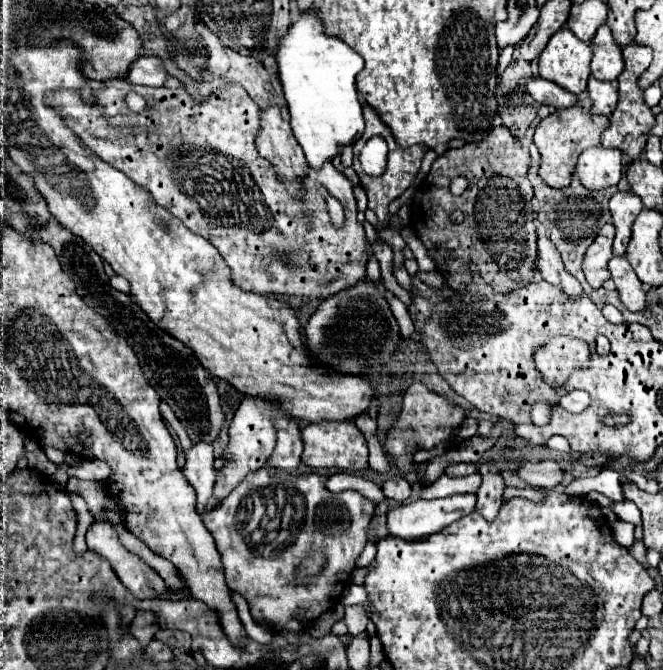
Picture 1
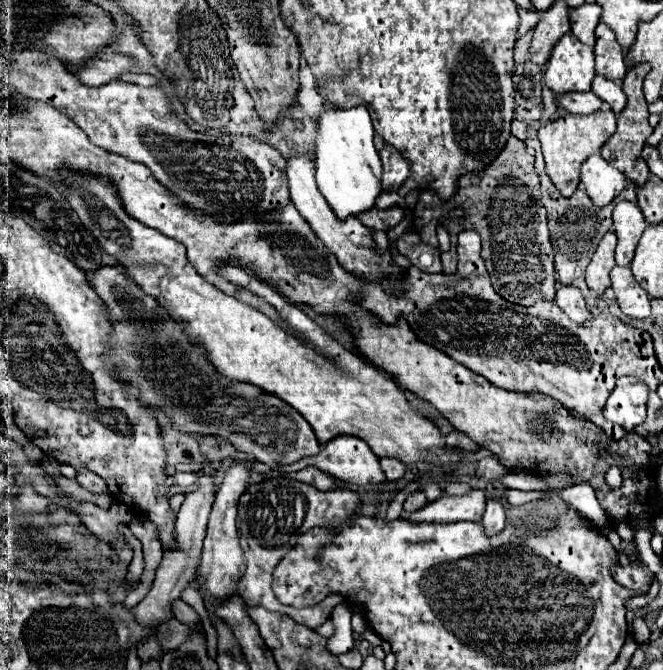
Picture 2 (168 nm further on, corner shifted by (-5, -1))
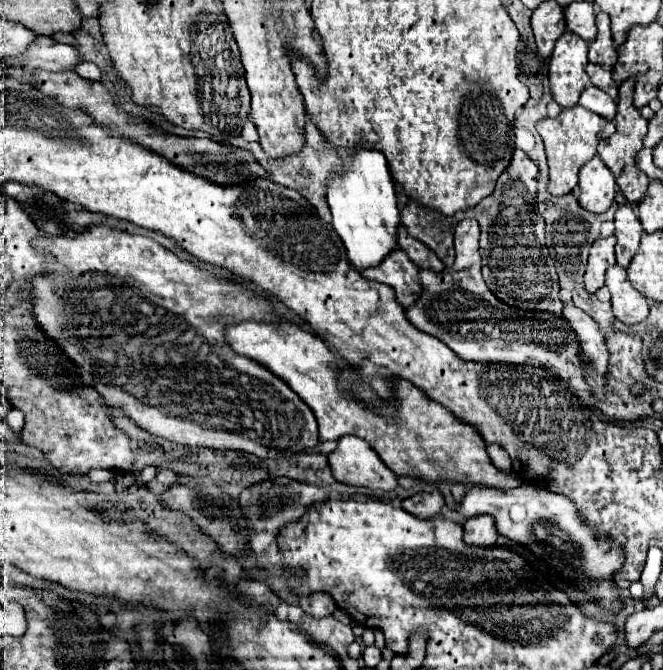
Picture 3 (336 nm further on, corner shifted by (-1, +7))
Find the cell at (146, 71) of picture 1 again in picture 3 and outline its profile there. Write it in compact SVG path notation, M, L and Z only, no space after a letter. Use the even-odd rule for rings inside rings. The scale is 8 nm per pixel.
M37 37L37 41L23 55L23 65L27 69L47 69L47 71L71 71L83 63L79 49L75 45L59 43L53 37Z

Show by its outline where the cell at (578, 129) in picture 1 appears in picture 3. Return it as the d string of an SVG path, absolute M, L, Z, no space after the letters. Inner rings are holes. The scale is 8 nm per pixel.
M569 107L563 109L555 119L545 117L537 123L537 133L541 135L545 143L547 163L549 163L549 193L551 195L567 195L577 185L577 173L583 163L587 163L597 149L599 139L613 135L615 123L603 119L601 115L595 115L593 111L587 111L585 107Z

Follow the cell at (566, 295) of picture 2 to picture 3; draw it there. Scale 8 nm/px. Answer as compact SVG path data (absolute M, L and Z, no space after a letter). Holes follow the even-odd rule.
M567 303L563 309L565 319L571 323L571 329L577 333L577 341L583 349L585 377L591 385L593 395L603 399L605 395L605 375L607 375L607 347L603 343L603 331L599 325L581 309Z

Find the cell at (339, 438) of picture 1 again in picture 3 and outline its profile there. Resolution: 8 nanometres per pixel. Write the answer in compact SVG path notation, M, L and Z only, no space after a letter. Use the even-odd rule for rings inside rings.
M341 437L337 441L337 449L333 453L327 455L329 457L329 467L333 471L333 477L337 481L343 481L347 485L363 485L363 487L371 487L371 489L381 489L381 491L389 491L397 487L397 477L391 469L385 467L385 463L379 459L379 455L373 453L371 445L365 439L359 437Z

